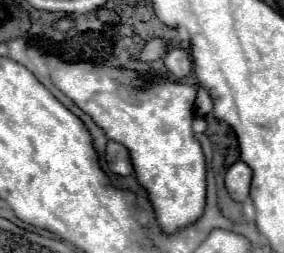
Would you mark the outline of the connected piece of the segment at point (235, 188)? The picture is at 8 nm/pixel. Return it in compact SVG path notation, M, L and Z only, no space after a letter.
M240 160L236 162L228 172L226 172L226 190L234 202L244 202L250 192L250 180L252 180L252 170Z

